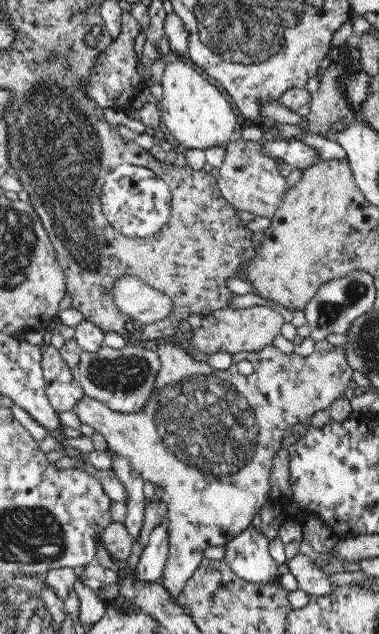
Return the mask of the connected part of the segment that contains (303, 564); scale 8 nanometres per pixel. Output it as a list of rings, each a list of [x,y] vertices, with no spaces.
[[[302,554],[287,559],[290,573],[297,578],[299,588],[310,596],[326,596],[331,592],[328,575],[318,567],[311,557]]]

